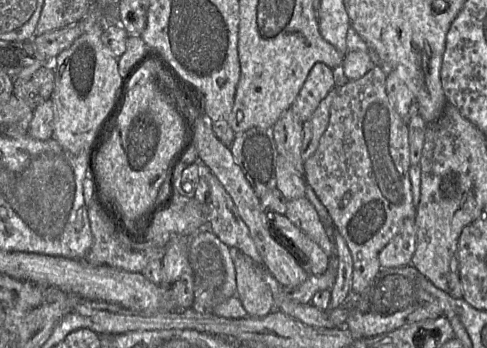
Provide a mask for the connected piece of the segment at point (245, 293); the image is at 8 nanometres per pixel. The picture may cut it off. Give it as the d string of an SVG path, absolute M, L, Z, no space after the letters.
M235 247L229 248L236 271L237 297L247 315L264 317L274 309L269 286L264 282L257 266L248 256Z

